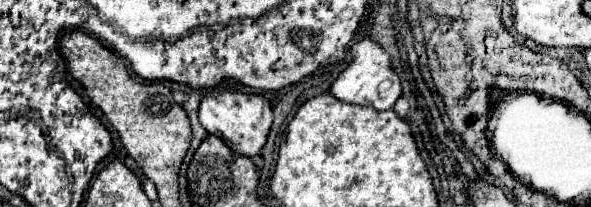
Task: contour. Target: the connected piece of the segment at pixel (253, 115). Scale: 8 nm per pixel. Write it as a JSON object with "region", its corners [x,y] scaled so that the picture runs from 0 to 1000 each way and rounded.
{"region":[[[357,425],[337,502],[337,589],[343,599],[343,618],[354,647],[374,657],[377,676],[401,696],[401,705],[387,705],[391,725],[415,744],[415,754],[431,754],[442,734],[459,589],[462,589],[462,541],[459,541],[459,502],[442,454],[415,454],[415,444],[401,444],[394,425]]]}

